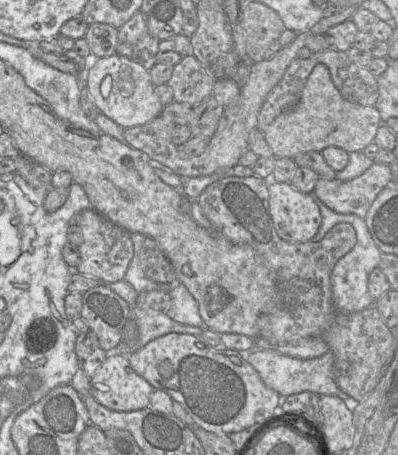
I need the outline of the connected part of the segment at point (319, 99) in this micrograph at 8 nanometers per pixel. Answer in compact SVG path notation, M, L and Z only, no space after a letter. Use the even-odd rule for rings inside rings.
M317 64L307 79L300 100L275 118L264 131L264 138L276 158L293 159L300 153L322 152L331 146L350 153L363 151L370 143L374 142L381 124L381 116L375 106L362 106L343 98L332 81L328 67L325 64Z

